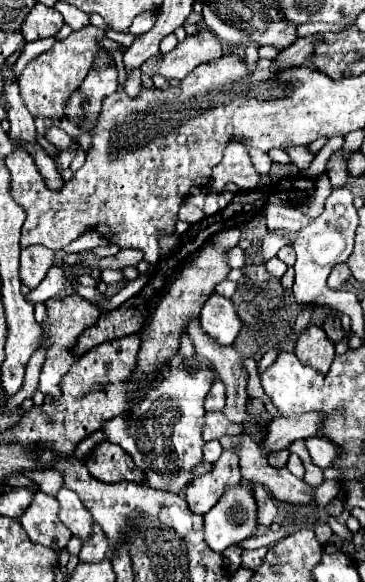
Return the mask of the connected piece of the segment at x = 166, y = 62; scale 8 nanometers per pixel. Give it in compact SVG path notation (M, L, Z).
M200 28L196 36L186 36L182 44L178 44L168 54L152 56L142 64L142 74L154 78L156 74L170 80L184 80L190 70L204 62L218 60L222 56L220 40L206 28Z

